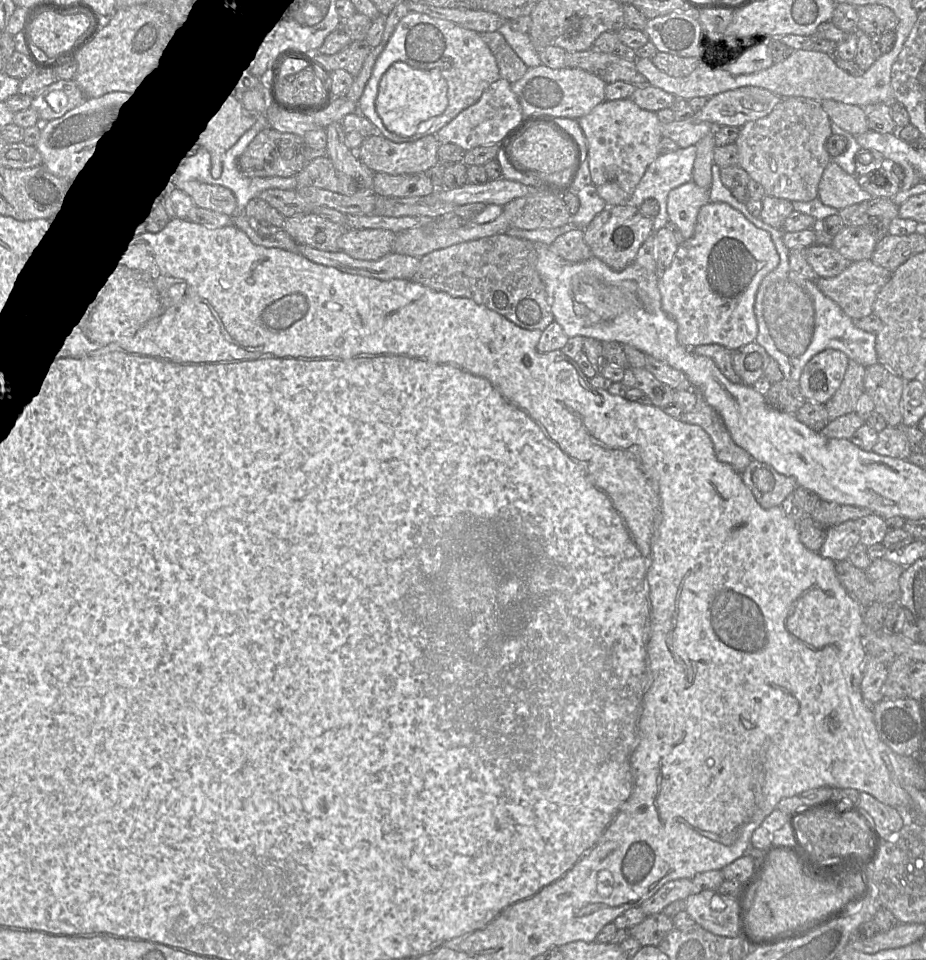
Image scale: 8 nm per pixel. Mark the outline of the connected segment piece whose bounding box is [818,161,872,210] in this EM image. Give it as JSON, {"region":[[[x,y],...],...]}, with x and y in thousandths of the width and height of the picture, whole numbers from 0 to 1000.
{"region":[[[900,168],[890,177],[883,206],[890,214],[904,219],[942,207],[937,200],[930,197],[924,182],[914,180]]]}

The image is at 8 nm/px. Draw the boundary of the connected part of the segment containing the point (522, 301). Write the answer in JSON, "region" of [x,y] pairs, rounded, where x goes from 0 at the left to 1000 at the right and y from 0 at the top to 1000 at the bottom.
{"region":[[[541,244],[468,261],[456,269],[445,292],[489,309],[510,311],[558,340],[589,346],[599,338],[589,296],[579,281],[576,252]]]}

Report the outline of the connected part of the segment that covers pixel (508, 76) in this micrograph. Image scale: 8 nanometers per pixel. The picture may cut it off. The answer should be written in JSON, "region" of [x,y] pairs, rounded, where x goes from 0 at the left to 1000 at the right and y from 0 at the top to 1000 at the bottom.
{"region":[[[539,32],[517,35],[535,59],[541,81],[554,88],[568,77],[570,70]]]}

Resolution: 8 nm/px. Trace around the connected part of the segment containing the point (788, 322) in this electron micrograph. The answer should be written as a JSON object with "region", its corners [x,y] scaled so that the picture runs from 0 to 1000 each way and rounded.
{"region":[[[774,171],[769,172],[769,194],[766,199],[767,210],[782,210],[800,221],[805,227],[829,242],[841,265],[841,276],[822,294],[816,306],[815,328],[819,336],[819,348],[815,356],[822,359],[836,374],[847,394],[863,399],[870,379],[881,369],[892,364],[903,364],[911,367],[918,375],[933,382],[945,380],[946,349],[933,345],[923,339],[923,333],[917,330],[898,311],[890,307],[881,297],[881,293],[867,290],[853,279],[853,260],[846,252],[846,239],[838,239],[814,226],[806,213],[798,210],[779,189]]]}

